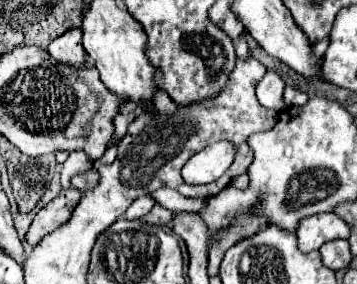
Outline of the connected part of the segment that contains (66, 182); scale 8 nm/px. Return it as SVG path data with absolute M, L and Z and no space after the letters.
M80 151L70 153L70 157L62 165L62 189L70 189L70 179L78 173L88 171L90 167L92 167L92 163L88 163L84 153L80 153Z

